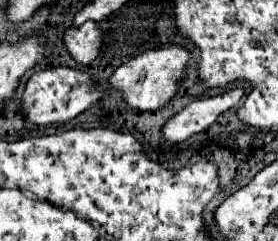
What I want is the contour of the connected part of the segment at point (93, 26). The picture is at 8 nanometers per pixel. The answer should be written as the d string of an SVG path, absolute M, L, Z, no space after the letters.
M86 21L86 25L80 27L72 25L64 35L64 43L68 53L80 65L88 65L100 53L100 47L104 43L104 31L96 21Z

